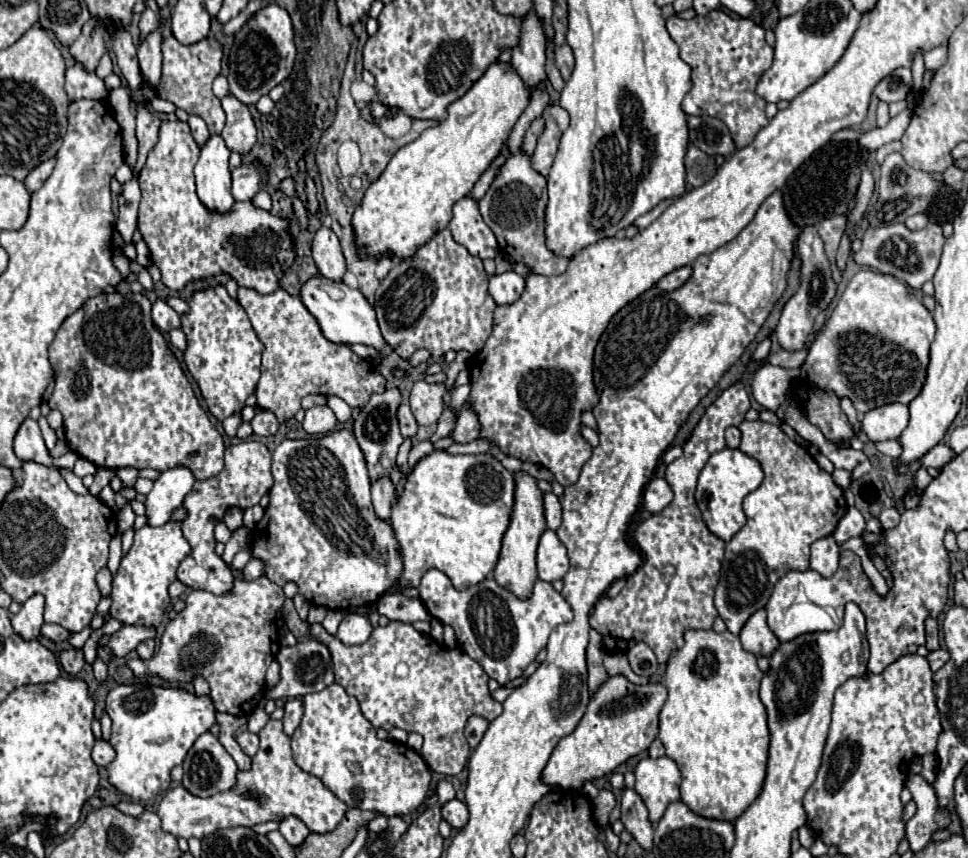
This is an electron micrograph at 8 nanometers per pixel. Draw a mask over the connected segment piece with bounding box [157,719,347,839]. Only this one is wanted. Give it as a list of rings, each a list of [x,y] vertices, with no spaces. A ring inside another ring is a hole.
[[[271,719],[261,729],[259,739],[261,747],[251,761],[251,769],[237,773],[237,783],[231,789],[231,793],[197,797],[189,793],[183,785],[169,789],[157,807],[157,815],[161,817],[161,829],[165,833],[171,833],[175,839],[179,837],[203,839],[217,829],[253,827],[259,823],[281,821],[289,815],[295,815],[309,827],[311,833],[333,831],[345,817],[347,805],[339,801],[317,777],[293,765],[291,753],[279,753],[285,749],[273,747],[273,745],[291,745],[291,739],[283,733],[283,723]]]

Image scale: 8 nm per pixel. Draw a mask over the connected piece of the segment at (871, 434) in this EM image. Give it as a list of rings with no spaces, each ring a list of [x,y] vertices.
[[[891,403],[877,409],[871,409],[863,417],[863,433],[869,441],[887,441],[897,439],[909,423],[909,409],[903,403]]]

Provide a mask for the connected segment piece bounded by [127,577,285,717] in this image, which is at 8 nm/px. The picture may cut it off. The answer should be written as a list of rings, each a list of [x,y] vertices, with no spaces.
[[[259,577],[257,581],[253,581],[253,587],[235,581],[233,589],[223,595],[213,595],[209,591],[191,591],[185,597],[185,603],[185,609],[173,621],[167,623],[159,651],[147,661],[129,659],[127,667],[133,671],[135,677],[157,675],[169,683],[191,683],[193,677],[201,675],[211,687],[211,699],[217,711],[249,717],[265,695],[265,671],[273,661],[273,645],[275,655],[279,651],[279,633],[277,623],[273,623],[273,617],[277,609],[281,609],[285,603],[283,589],[279,585],[273,585],[267,577],[265,581],[261,581]]]

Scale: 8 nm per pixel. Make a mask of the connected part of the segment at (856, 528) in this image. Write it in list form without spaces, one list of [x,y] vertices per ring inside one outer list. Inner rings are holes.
[[[849,507],[849,511],[845,513],[845,517],[839,521],[833,539],[837,541],[837,545],[843,545],[847,539],[851,537],[859,537],[866,529],[866,521],[863,515],[859,513],[857,507]]]

